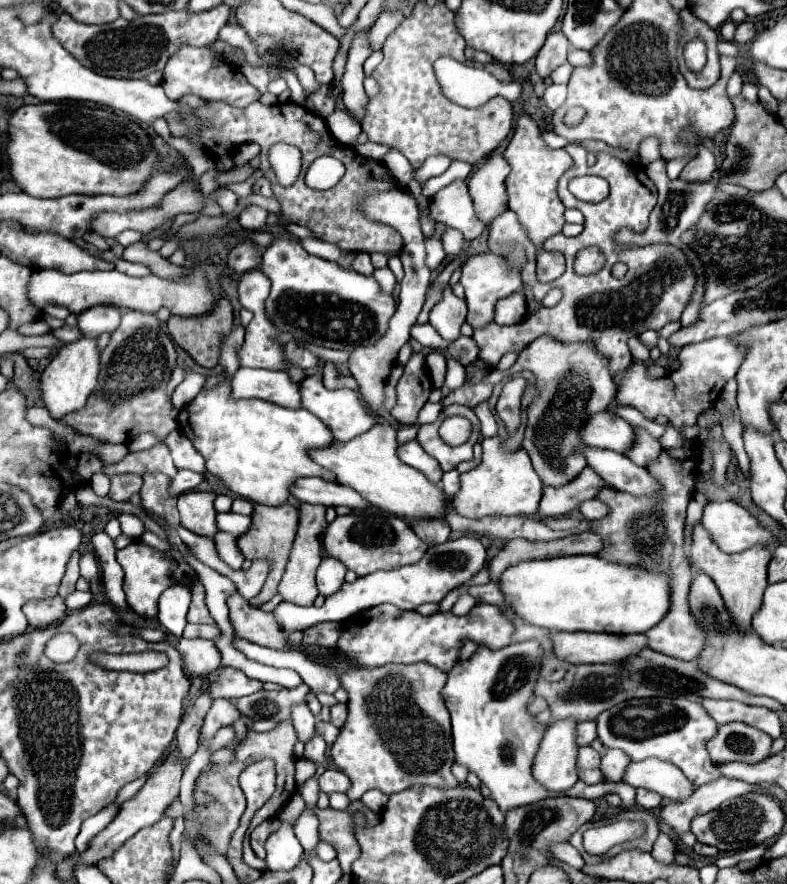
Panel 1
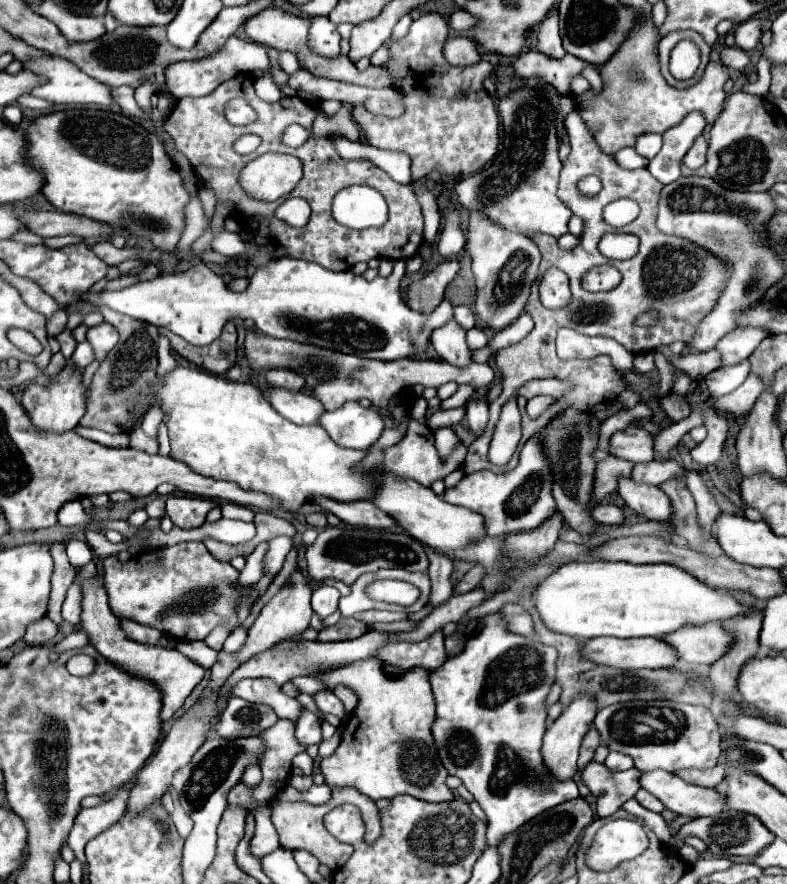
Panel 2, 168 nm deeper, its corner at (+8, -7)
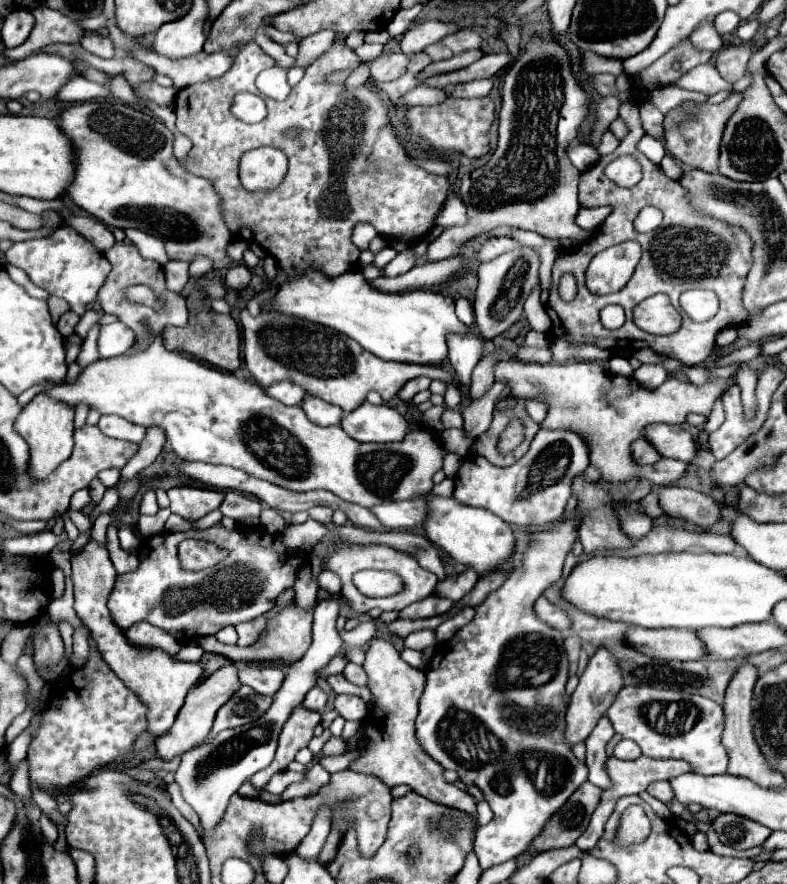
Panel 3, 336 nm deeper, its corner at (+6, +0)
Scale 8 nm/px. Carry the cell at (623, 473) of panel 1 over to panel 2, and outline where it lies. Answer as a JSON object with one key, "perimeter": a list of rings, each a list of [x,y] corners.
{"perimeter":[[[628,479],[628,481],[620,481],[618,493],[630,509],[634,509],[636,513],[644,515],[650,521],[670,521],[674,513],[670,499],[658,487],[638,485],[632,479]]]}

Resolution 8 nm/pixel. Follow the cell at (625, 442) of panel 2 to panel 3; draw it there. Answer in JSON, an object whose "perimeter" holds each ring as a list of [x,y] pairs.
{"perimeter":[[[650,424],[650,426],[644,426],[642,436],[650,438],[658,454],[662,454],[664,458],[690,462],[696,456],[696,444],[692,440],[692,434],[682,430],[680,426]]]}

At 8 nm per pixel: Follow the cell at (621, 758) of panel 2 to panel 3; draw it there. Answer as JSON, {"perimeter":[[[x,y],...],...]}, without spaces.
{"perimeter":[[[620,740],[620,742],[616,744],[616,748],[614,748],[614,756],[620,758],[620,760],[634,760],[634,758],[638,758],[640,754],[642,754],[642,752],[640,752],[638,744],[632,742],[632,740]]]}

